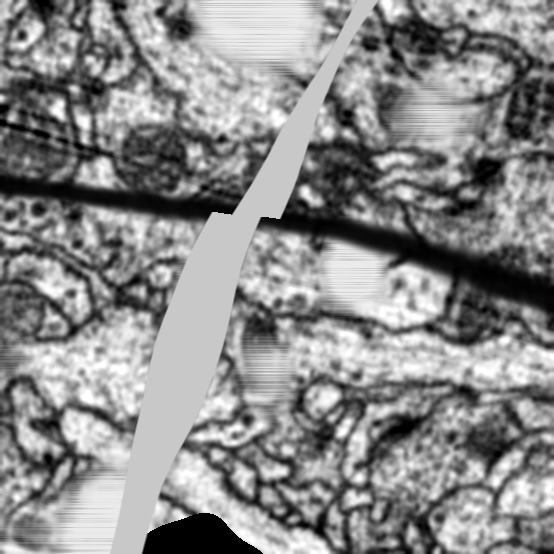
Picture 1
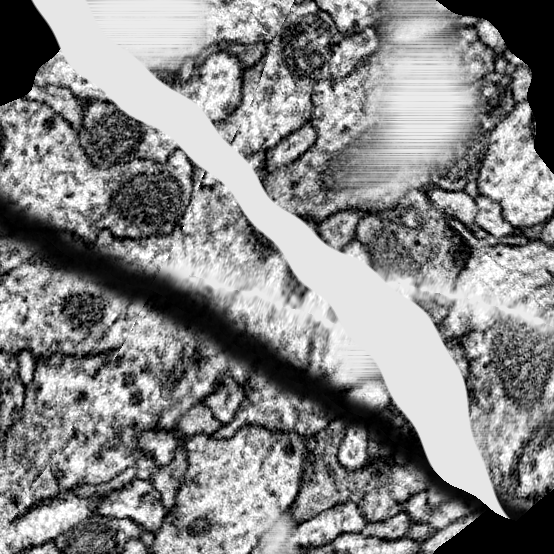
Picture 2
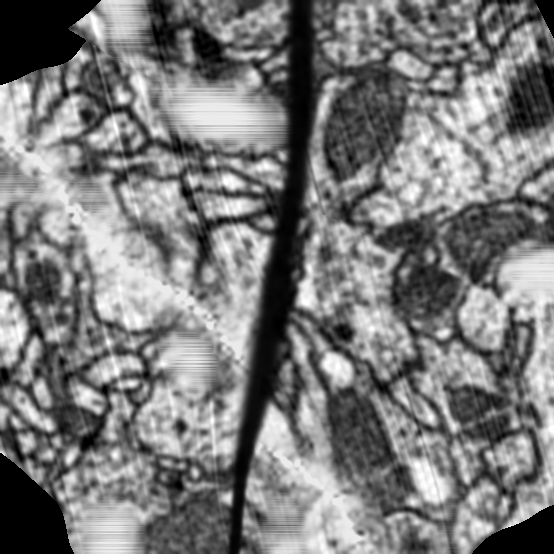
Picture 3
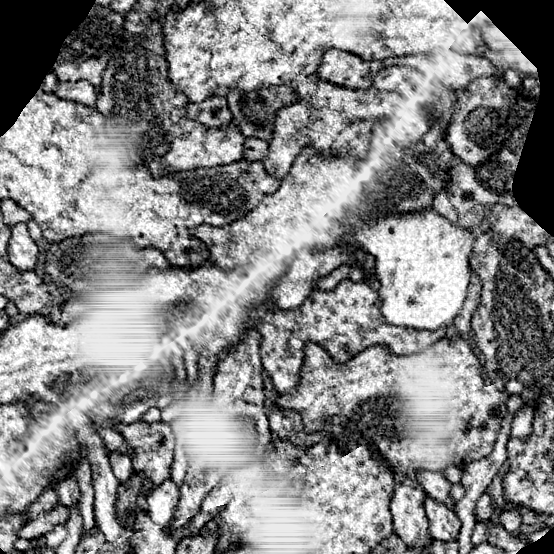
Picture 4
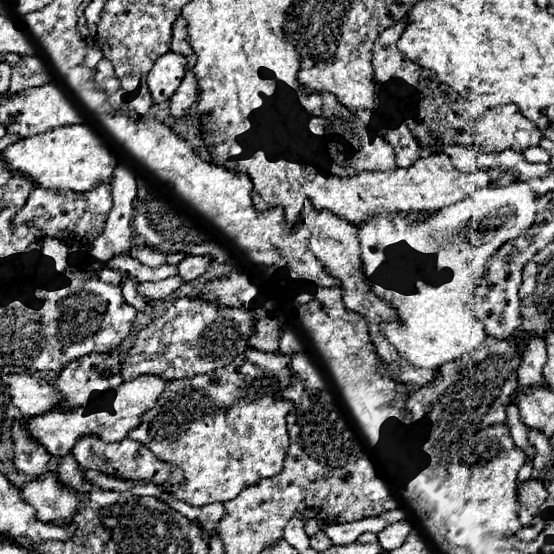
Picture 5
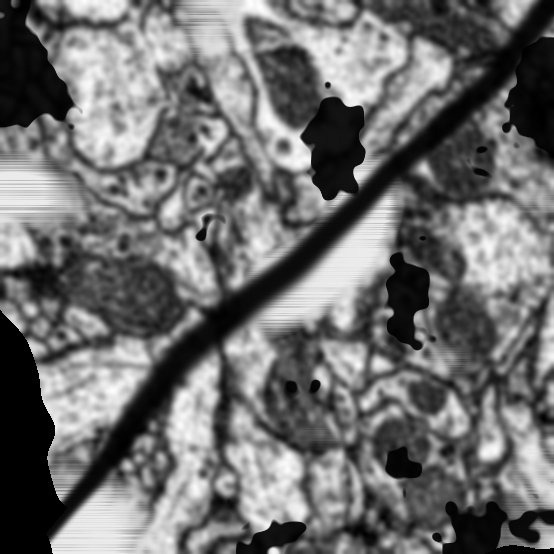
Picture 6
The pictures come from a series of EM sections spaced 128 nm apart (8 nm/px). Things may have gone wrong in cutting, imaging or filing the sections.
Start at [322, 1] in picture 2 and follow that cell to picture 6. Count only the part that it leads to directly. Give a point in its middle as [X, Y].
[169, 45]

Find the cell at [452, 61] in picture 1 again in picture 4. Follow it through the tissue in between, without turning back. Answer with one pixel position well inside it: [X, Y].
[144, 112]

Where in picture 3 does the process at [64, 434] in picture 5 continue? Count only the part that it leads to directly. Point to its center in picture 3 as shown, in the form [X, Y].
[164, 205]

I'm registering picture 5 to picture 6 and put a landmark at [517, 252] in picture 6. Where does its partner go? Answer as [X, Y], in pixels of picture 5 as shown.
[243, 468]

